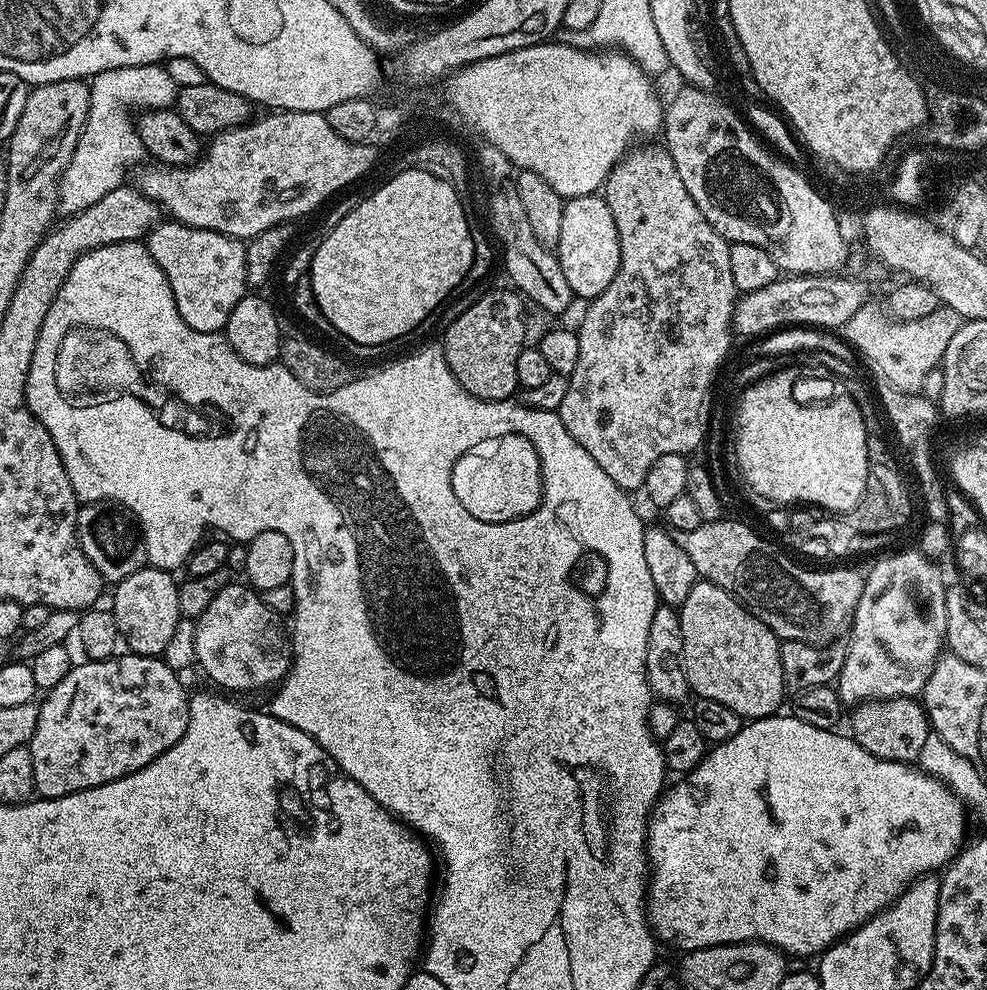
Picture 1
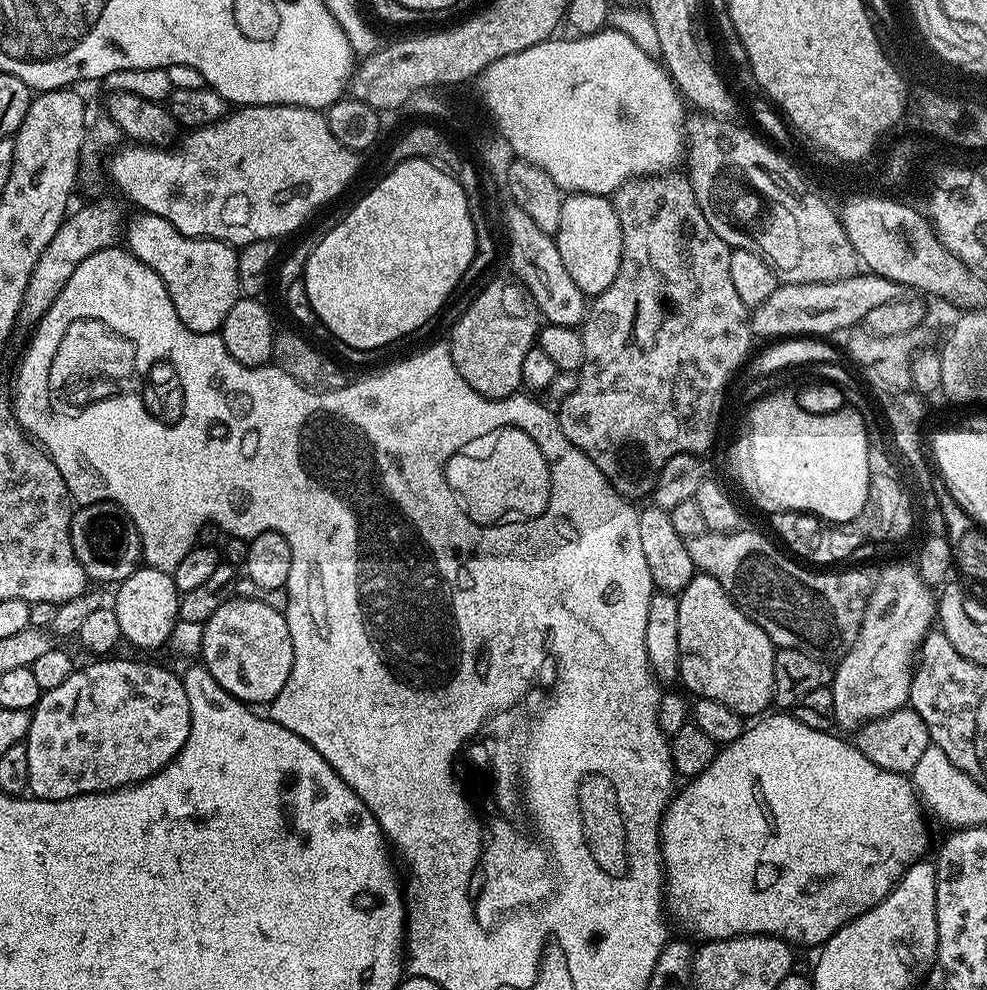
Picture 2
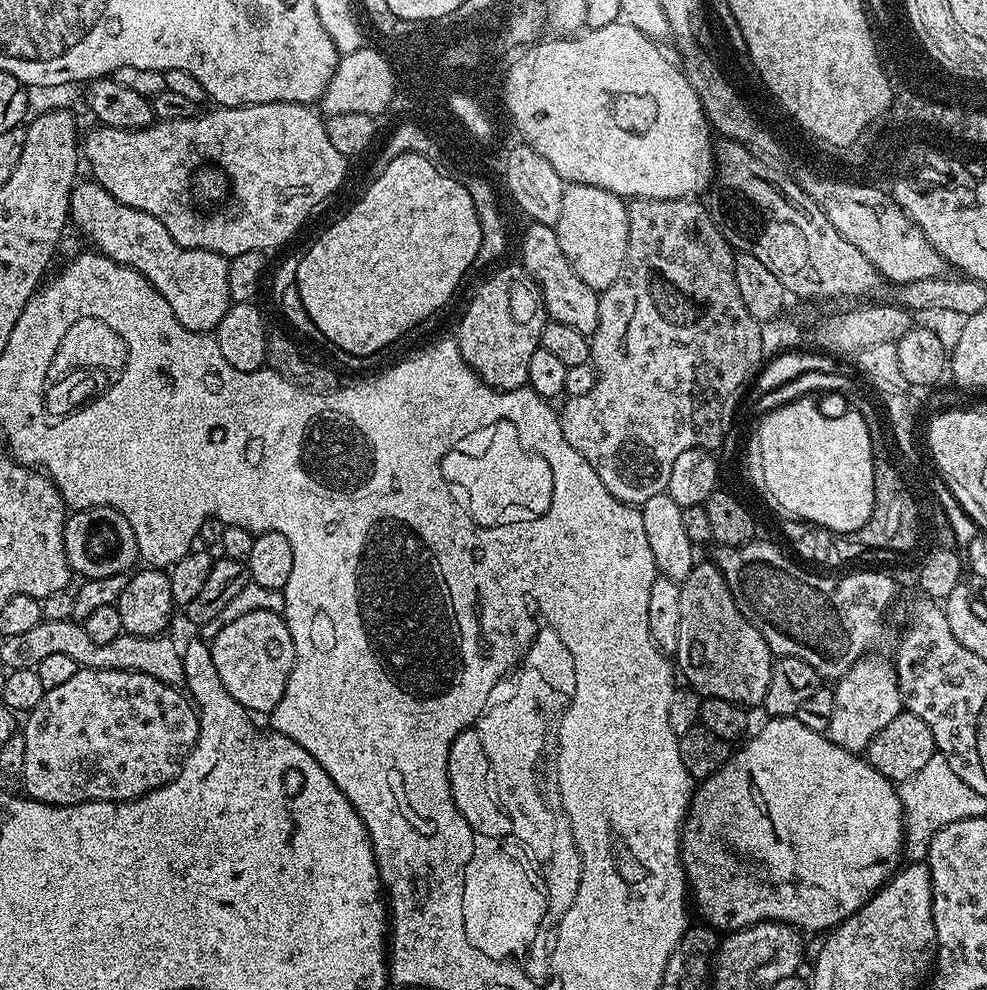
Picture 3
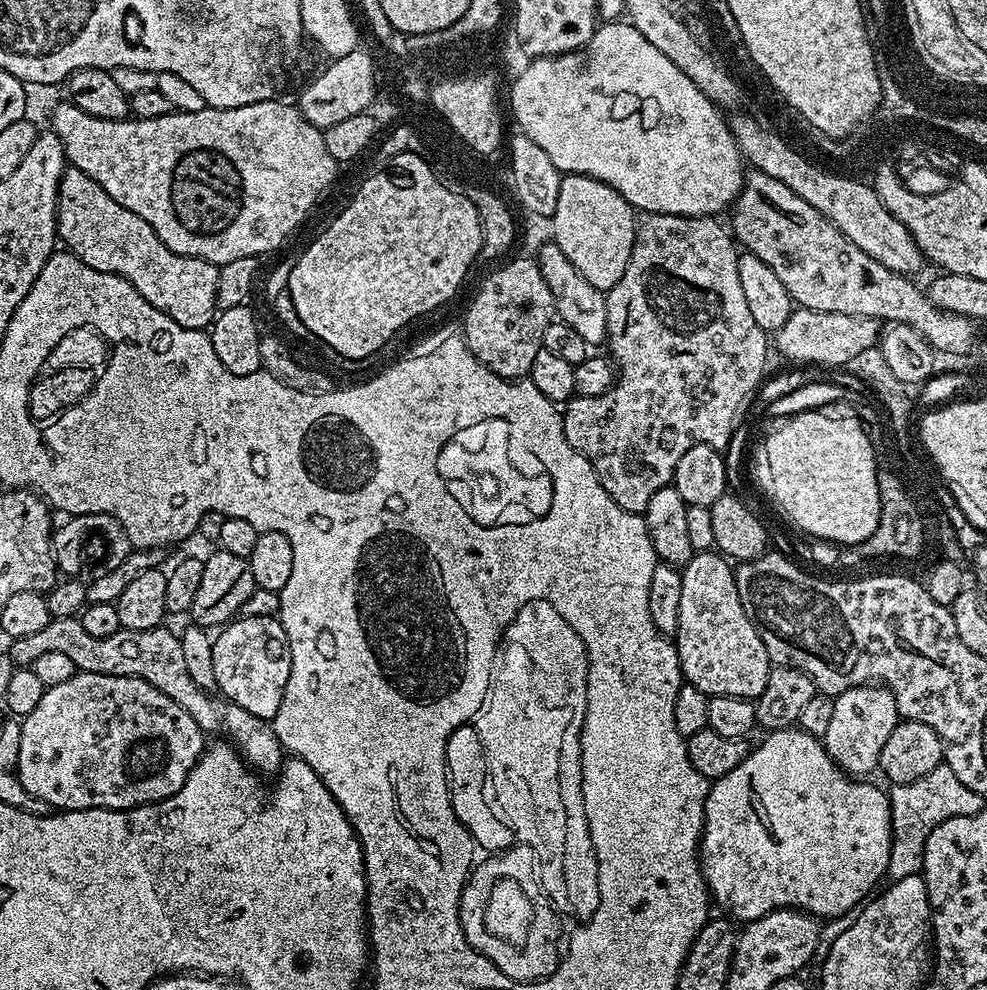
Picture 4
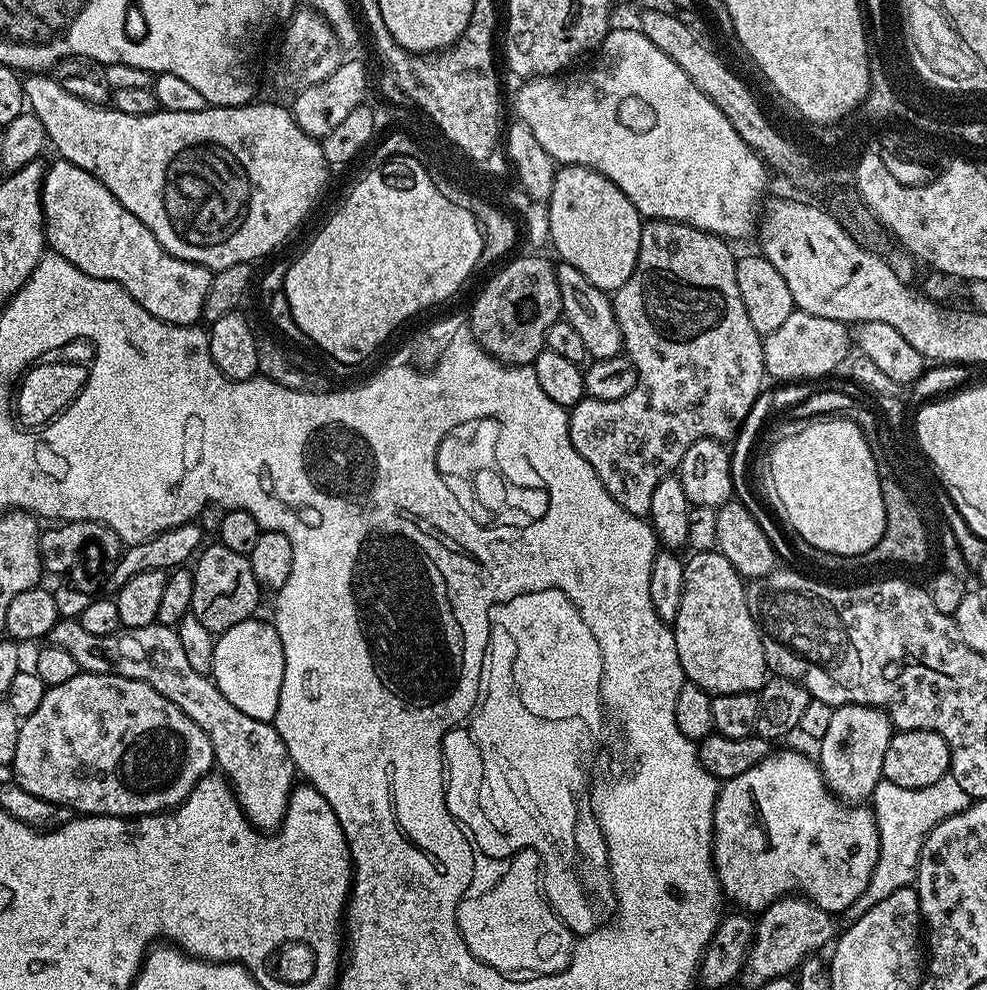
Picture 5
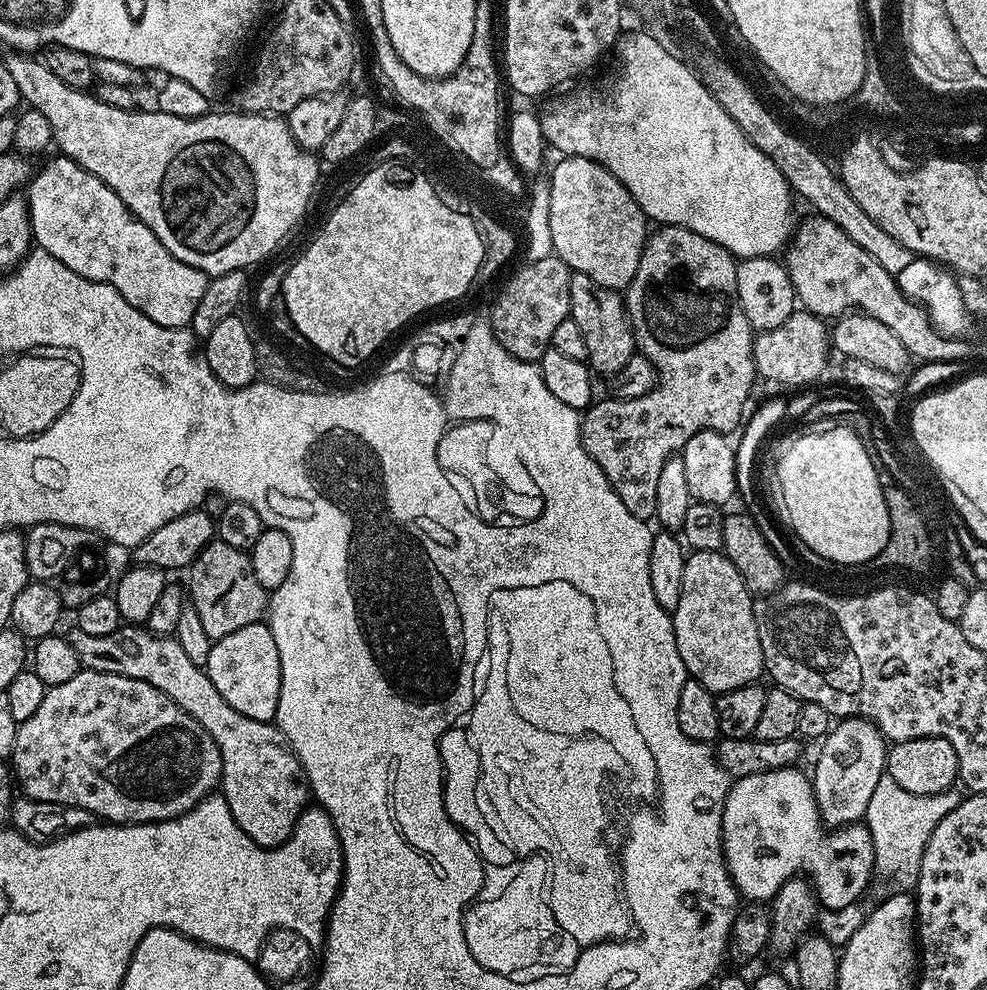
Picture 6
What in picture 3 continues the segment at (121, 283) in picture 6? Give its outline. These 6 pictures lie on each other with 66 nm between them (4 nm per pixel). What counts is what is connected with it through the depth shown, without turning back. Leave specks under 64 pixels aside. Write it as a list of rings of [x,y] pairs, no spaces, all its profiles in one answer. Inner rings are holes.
[[[91,178],[81,179],[73,187],[69,198],[71,223],[89,240],[91,247],[99,255],[109,256],[114,262],[123,264],[125,269],[142,274],[158,290],[159,296],[170,302],[170,310],[191,332],[205,334],[215,333],[216,327],[222,322],[226,310],[233,303],[230,298],[230,274],[228,273],[229,257],[197,248],[183,248],[174,238],[170,238],[170,230],[154,218],[154,214],[146,214],[142,210],[134,210],[130,206],[120,204],[101,184]]]

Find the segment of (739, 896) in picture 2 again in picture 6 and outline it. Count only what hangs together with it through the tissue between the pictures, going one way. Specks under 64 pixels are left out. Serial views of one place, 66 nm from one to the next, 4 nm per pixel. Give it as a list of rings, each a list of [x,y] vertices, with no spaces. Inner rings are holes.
[[[799,767],[779,768],[742,776],[731,781],[726,806],[722,810],[724,861],[737,893],[748,902],[768,902],[786,881],[803,874],[810,881],[819,903],[835,910],[857,903],[873,879],[874,846],[863,823],[849,824],[828,831],[820,819],[812,781],[799,772]]]

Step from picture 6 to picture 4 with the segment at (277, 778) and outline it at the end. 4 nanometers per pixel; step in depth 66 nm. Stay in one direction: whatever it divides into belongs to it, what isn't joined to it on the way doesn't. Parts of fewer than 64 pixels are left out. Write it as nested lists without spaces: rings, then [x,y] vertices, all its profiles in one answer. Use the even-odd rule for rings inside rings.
[[[77,617],[58,618],[46,622],[43,630],[34,634],[26,634],[26,638],[12,640],[10,655],[16,666],[31,666],[41,654],[66,654],[70,662],[74,662],[77,670],[90,674],[110,674],[111,676],[133,676],[150,682],[166,698],[174,698],[178,706],[182,706],[198,722],[198,726],[206,734],[221,732],[223,739],[231,744],[245,761],[257,773],[279,773],[285,759],[284,747],[278,742],[269,721],[250,714],[250,710],[242,710],[242,706],[225,700],[219,695],[202,690],[190,678],[190,670],[186,670],[186,658],[182,655],[182,642],[179,635],[171,632],[168,626],[151,628],[150,630],[126,630],[110,634],[110,638],[93,638],[82,630],[82,622]]]

